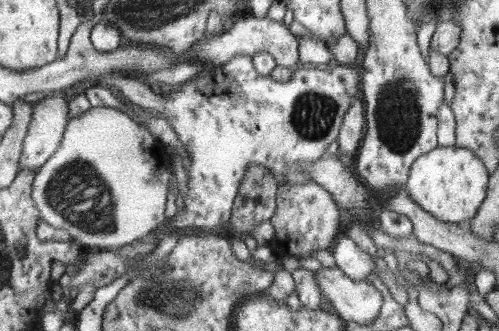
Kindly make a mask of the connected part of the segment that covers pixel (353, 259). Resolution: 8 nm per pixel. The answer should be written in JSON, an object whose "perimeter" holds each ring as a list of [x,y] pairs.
{"perimeter":[[[350,236],[337,237],[333,254],[337,265],[354,281],[360,282],[366,280],[370,273],[378,273],[373,255],[364,251]]]}

